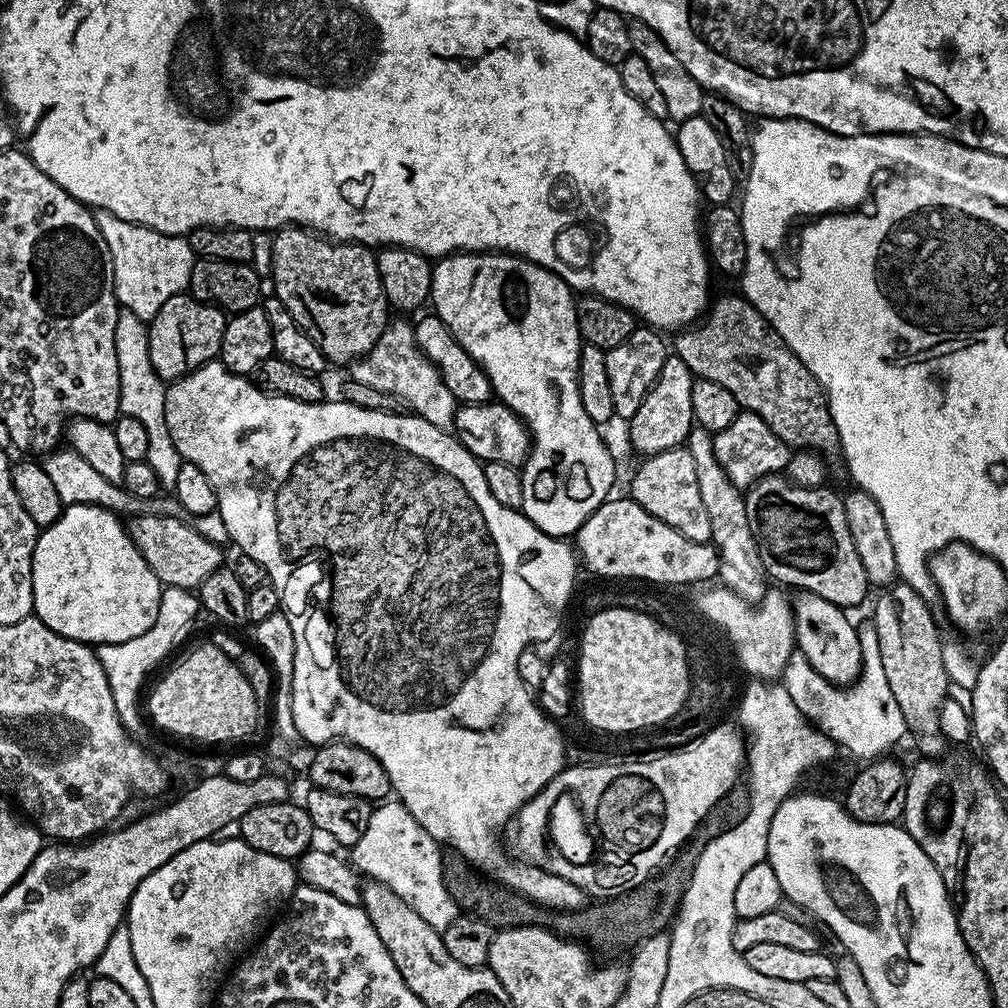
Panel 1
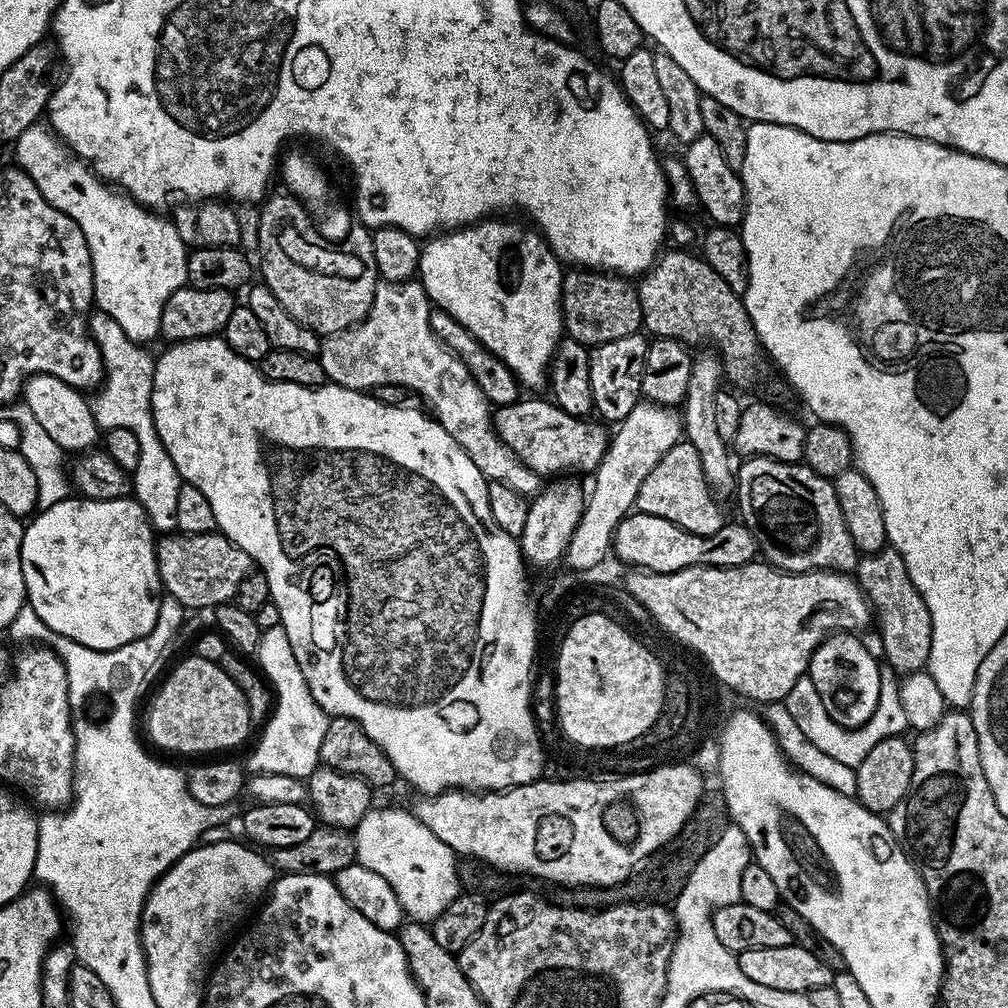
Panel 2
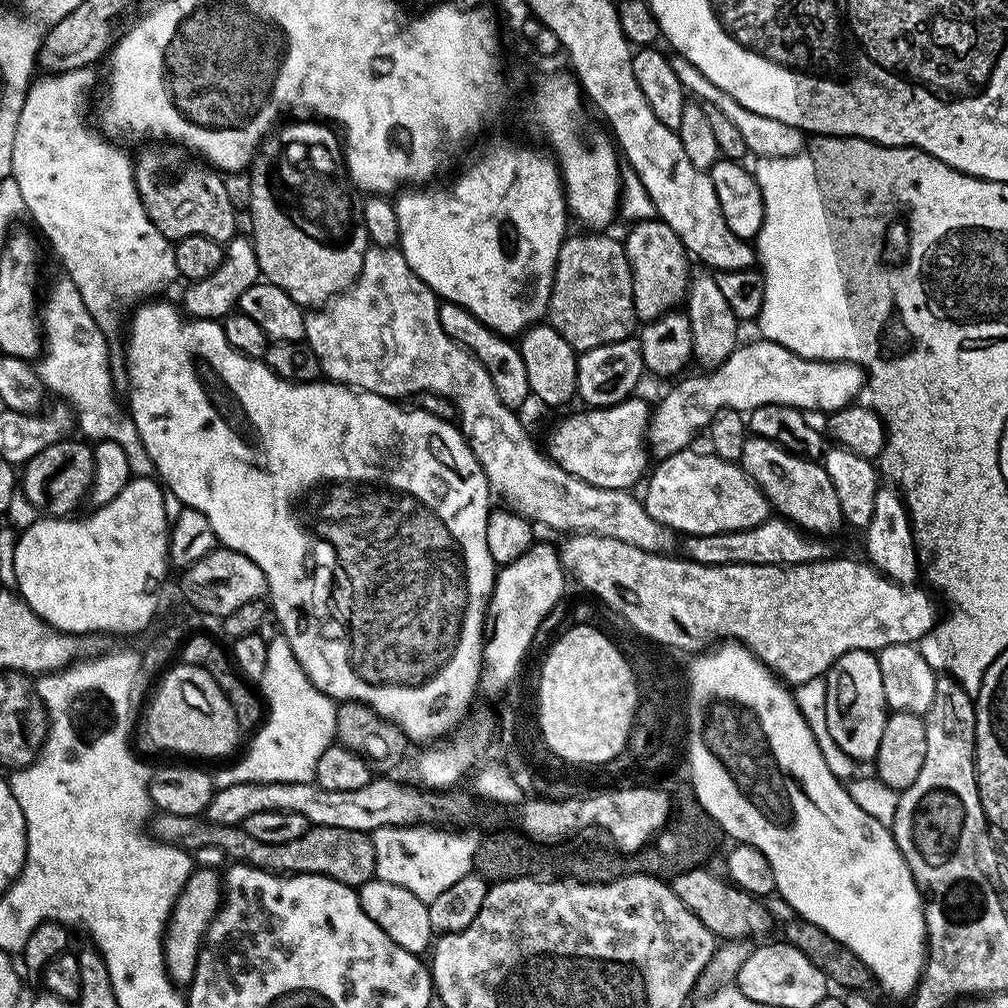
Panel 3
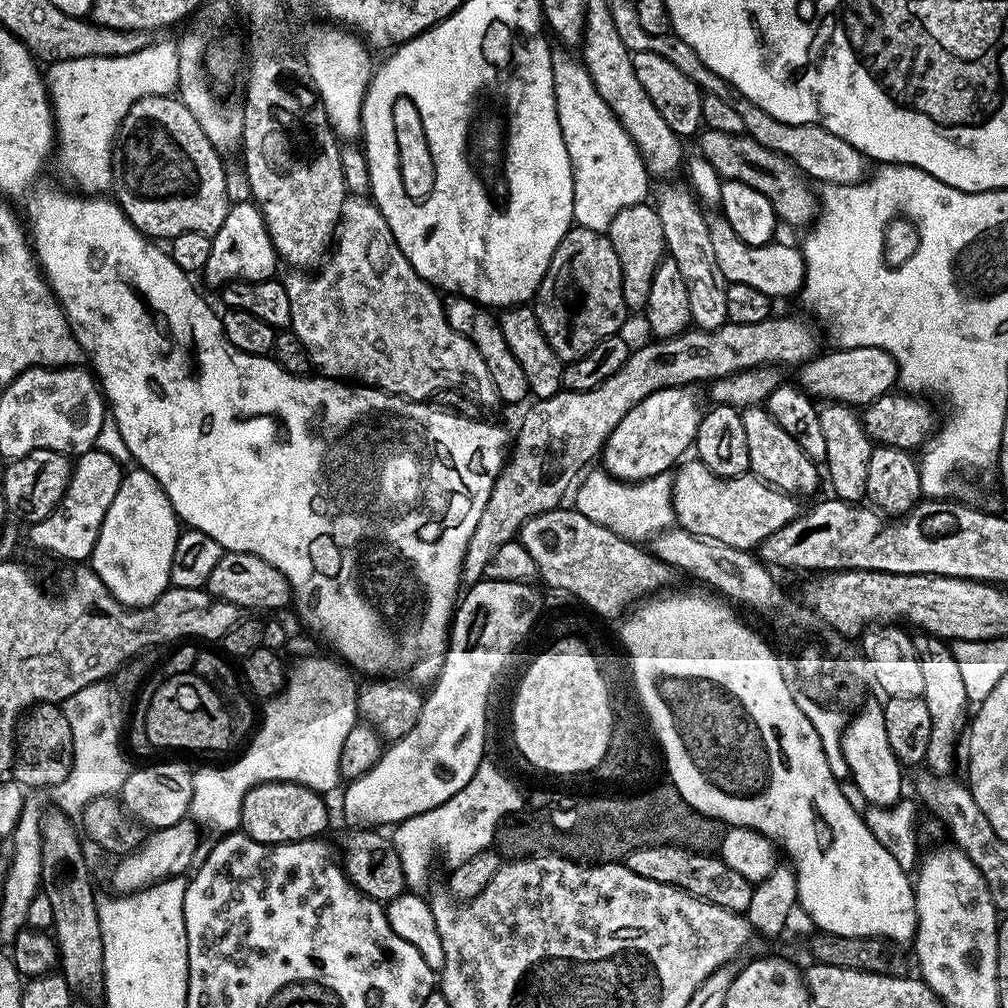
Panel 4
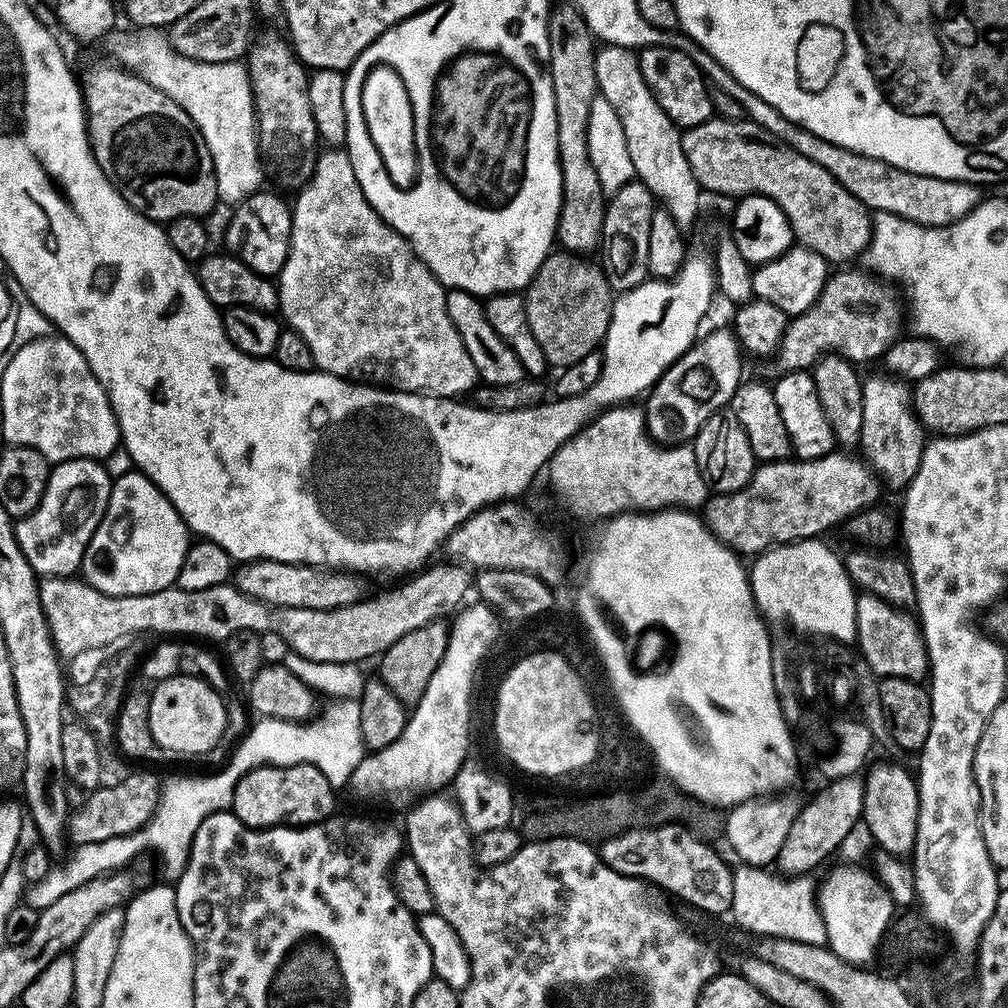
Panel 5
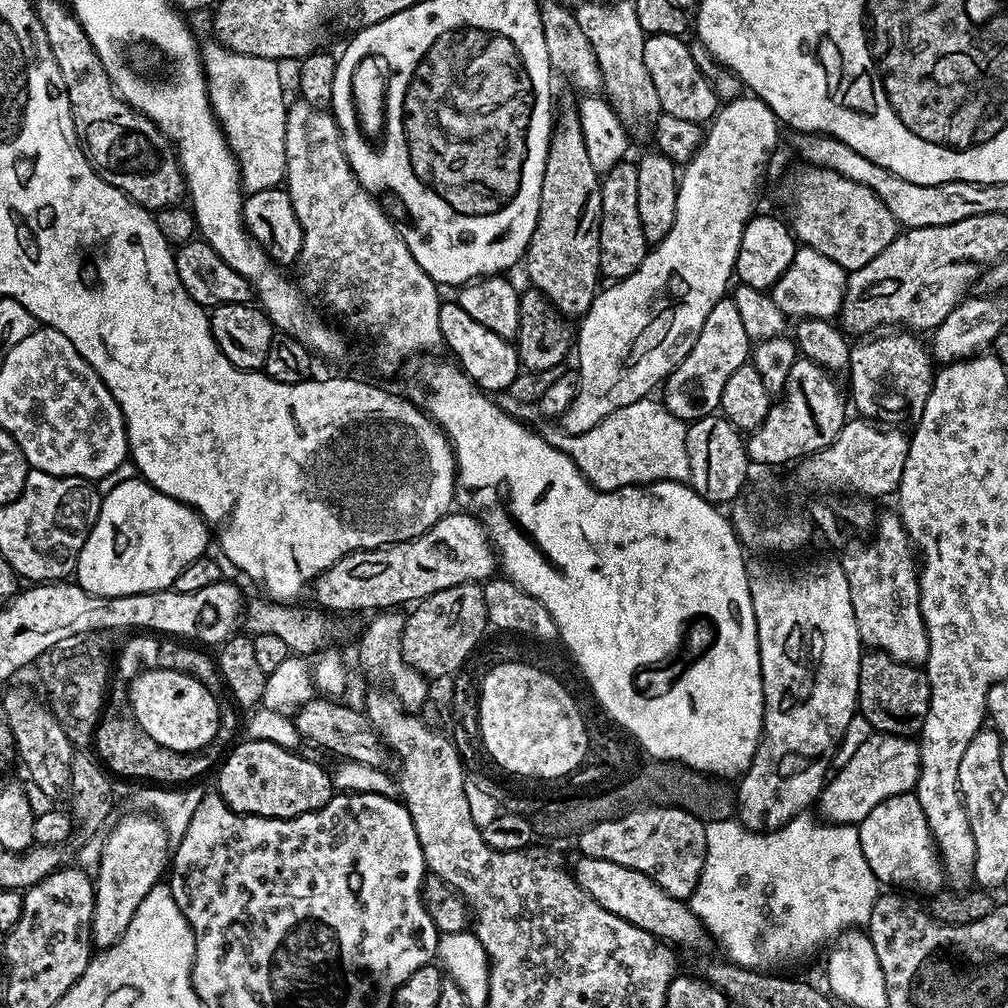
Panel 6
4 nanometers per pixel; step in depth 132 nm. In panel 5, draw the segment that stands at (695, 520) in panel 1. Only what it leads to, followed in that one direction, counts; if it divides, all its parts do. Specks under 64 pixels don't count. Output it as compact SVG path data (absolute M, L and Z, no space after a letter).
M833 450L822 458L802 460L789 458L764 462L753 471L752 479L742 490L722 492L713 495L702 508L703 523L709 533L719 543L727 546L733 553L752 552L759 554L777 544L789 544L795 540L811 540L823 537L823 532L831 530L835 524L843 525L851 518L871 508L882 493L882 485L875 472L859 455L849 454L844 450Z

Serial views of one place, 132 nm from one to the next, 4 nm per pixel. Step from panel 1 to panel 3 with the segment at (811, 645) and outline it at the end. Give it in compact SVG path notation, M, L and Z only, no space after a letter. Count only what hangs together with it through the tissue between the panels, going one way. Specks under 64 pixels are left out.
M850 650L828 667L823 679L826 688L826 730L830 738L850 759L875 761L878 742L882 742L882 730L889 718L882 690L882 670L878 670L876 656L862 650Z

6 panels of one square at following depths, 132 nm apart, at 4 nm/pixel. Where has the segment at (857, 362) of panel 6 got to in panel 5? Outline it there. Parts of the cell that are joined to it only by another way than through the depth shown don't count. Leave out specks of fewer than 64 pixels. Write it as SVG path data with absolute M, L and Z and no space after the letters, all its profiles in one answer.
M891 374L872 376L861 383L862 390L862 438L858 448L869 468L876 473L885 489L897 488L903 490L918 474L918 466L922 464L922 454L926 443L926 429L920 425L920 420L912 410L912 390L903 379Z

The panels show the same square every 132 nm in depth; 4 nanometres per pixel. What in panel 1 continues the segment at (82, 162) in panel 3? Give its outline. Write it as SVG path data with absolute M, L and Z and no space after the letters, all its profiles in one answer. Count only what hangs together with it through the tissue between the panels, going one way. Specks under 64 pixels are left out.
M97 211L95 218L110 250L117 304L123 311L138 314L138 318L150 322L158 310L162 310L163 304L188 288L190 270L196 265L198 257L190 250L185 237L162 234L141 224L131 224L109 212Z

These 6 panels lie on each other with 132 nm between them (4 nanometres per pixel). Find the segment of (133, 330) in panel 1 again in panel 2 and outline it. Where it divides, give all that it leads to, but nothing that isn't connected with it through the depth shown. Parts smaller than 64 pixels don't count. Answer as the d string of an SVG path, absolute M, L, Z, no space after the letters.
M96 310L88 316L88 331L94 343L98 346L104 363L103 381L95 393L95 395L97 394L96 401L93 399L90 404L96 424L102 430L125 428L130 430L130 434L134 434L134 438L138 438L140 457L135 472L131 473L130 476L132 496L142 506L142 510L146 510L146 518L152 525L153 533L175 533L177 531L176 523L178 522L178 490L182 481L174 462L170 462L170 456L166 454L166 448L162 446L162 442L157 438L154 430L152 386L154 384L156 362L153 353L148 353L149 349L145 345L135 344L133 340L126 338L126 334L122 334L122 326L118 326L118 322L114 322L114 318L110 318L110 314L105 312Z

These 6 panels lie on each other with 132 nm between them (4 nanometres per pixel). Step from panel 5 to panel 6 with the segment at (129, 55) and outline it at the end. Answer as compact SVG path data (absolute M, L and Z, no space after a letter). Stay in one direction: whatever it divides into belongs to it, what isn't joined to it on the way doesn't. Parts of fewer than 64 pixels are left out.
M219 42L203 45L202 71L206 77L208 101L212 104L212 115L220 124L223 136L228 140L231 152L236 155L238 180L245 193L279 188L285 183L286 162L286 118L288 104L284 100L284 84L280 81L281 65L274 60L254 58L250 54L238 54Z

